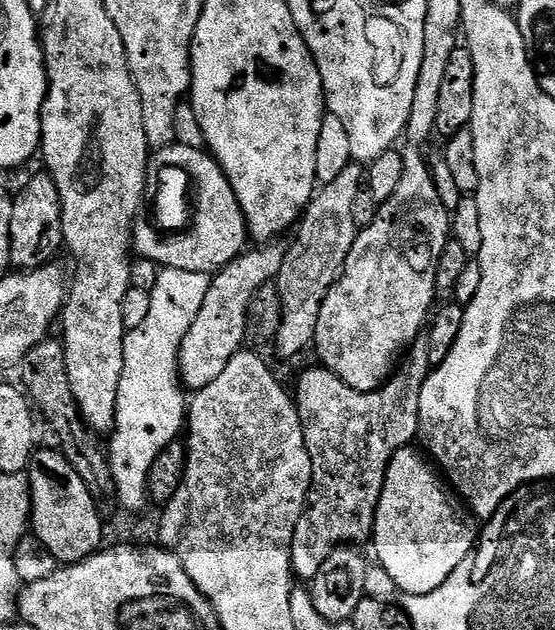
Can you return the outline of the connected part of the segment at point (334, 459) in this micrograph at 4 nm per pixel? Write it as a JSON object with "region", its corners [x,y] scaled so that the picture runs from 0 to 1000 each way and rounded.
{"region":[[[584,579],[569,581],[544,592],[532,619],[564,746],[557,797],[532,840],[526,865],[528,910],[537,921],[550,919],[542,922],[562,922],[575,910],[575,897],[607,868],[670,851],[672,822],[705,725],[753,695],[755,675],[755,640],[744,640],[744,652],[723,652],[723,646],[694,640],[694,627],[708,621],[705,605],[688,608],[677,621],[641,621]]]}

